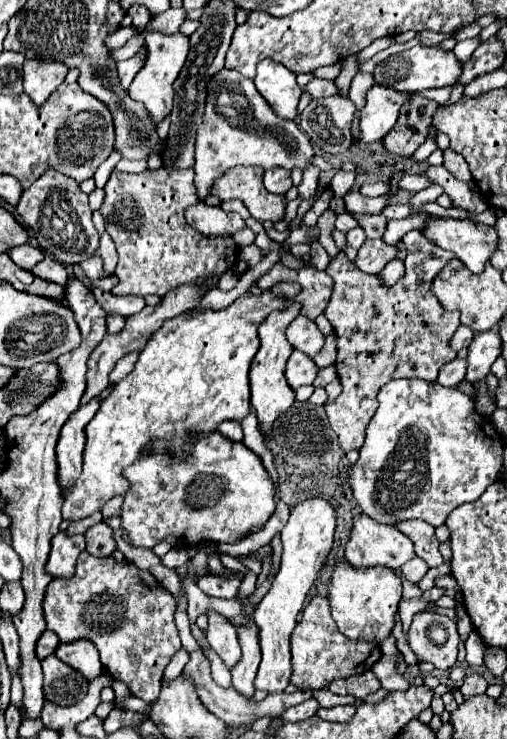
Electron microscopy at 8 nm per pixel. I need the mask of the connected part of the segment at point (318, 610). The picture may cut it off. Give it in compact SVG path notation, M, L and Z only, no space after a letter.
M312 597L310 603L304 607L302 619L298 621L296 629L290 637L292 647L292 675L290 683L296 685L302 691L314 691L314 689L326 689L334 679L344 679L350 675L358 675L366 671L382 657L380 647L376 641L354 641L342 635L330 615L330 605L326 597Z

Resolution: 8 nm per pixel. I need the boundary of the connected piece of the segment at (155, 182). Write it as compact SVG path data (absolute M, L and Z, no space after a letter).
M158 169L158 171L144 171L144 173L118 173L112 171L110 179L104 187L104 203L100 207L106 231L110 233L112 241L118 249L118 285L112 289L112 295L158 295L164 297L170 289L178 285L190 285L196 279L204 279L208 275L220 277L226 273L238 259L238 247L232 237L206 237L186 225L184 209L198 203L198 195L194 189L194 171L192 169Z

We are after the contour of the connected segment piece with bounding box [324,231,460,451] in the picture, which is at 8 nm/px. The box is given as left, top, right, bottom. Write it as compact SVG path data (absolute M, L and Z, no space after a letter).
M408 231L402 243L406 245L406 273L396 285L386 285L380 277L354 269L344 251L326 269L334 279L334 289L324 317L332 323L336 335L338 357L334 365L342 393L324 409L344 451L362 447L366 425L378 409L376 395L384 383L402 377L436 381L440 367L458 355L450 347L450 339L460 327L458 311L446 311L430 291L432 279L454 255L426 241L420 231Z

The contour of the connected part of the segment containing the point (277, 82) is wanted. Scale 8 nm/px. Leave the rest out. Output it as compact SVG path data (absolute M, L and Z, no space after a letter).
M264 59L258 63L254 85L280 117L294 119L298 115L296 107L302 89L296 83L296 73L290 73L290 69L276 61Z

